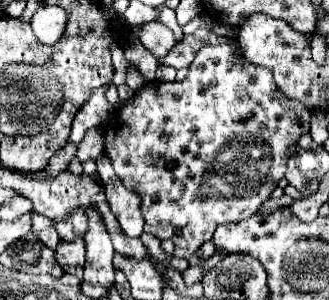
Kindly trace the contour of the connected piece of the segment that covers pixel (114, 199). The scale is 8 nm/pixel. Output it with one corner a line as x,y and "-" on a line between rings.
100,156
96,160
98,172
106,184
106,200
116,216
116,220
122,226
122,232
130,238
140,238
144,232
144,220
140,212
140,196
124,188
124,184
114,176
114,170
110,168
110,160
106,156

